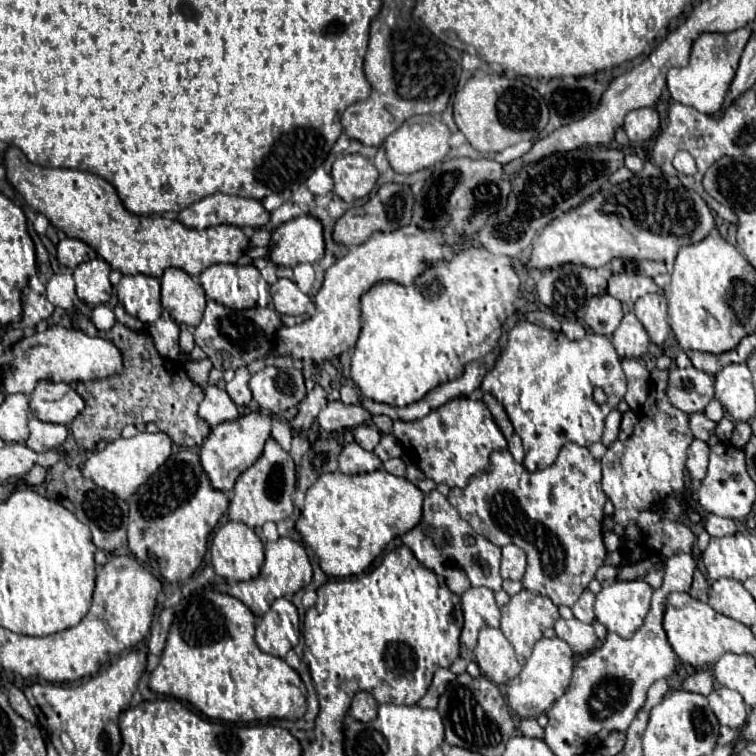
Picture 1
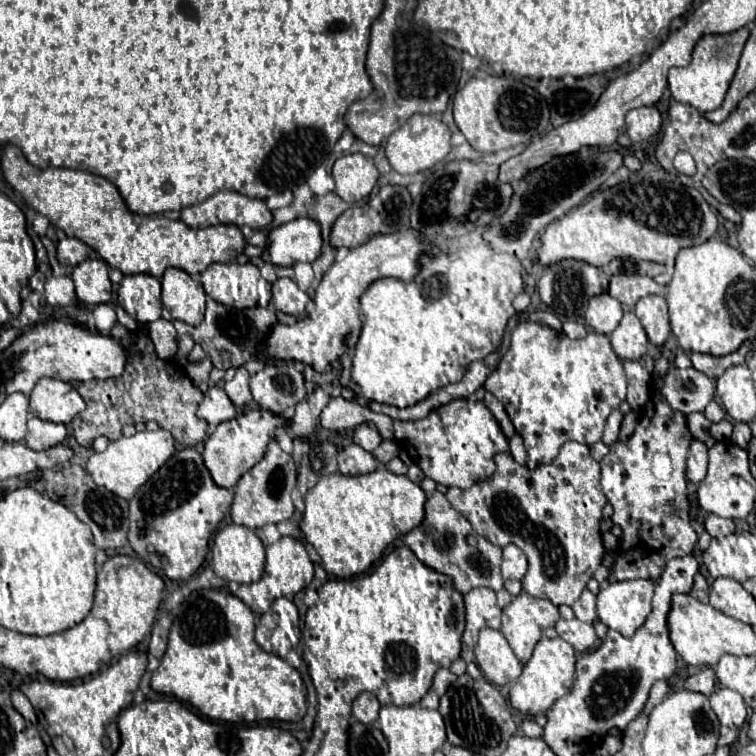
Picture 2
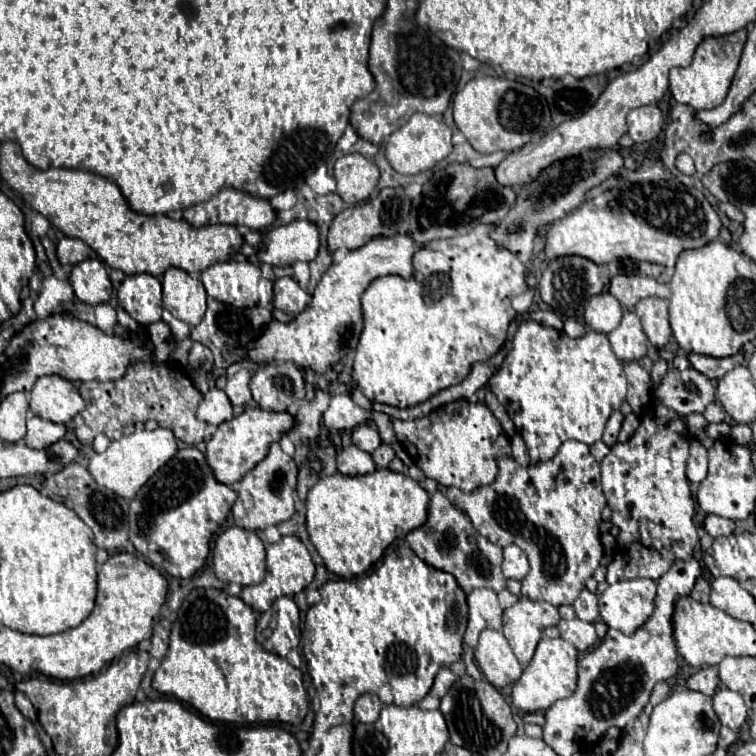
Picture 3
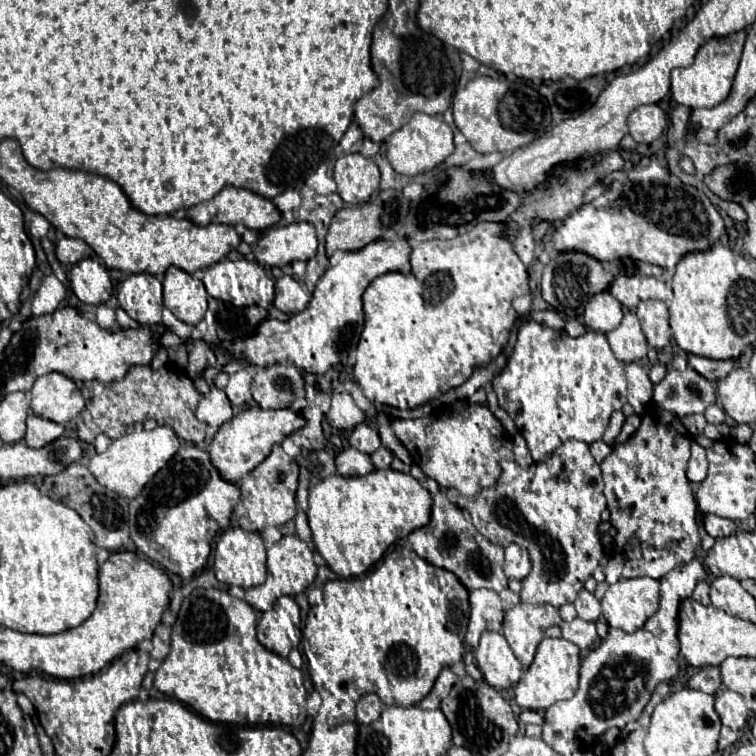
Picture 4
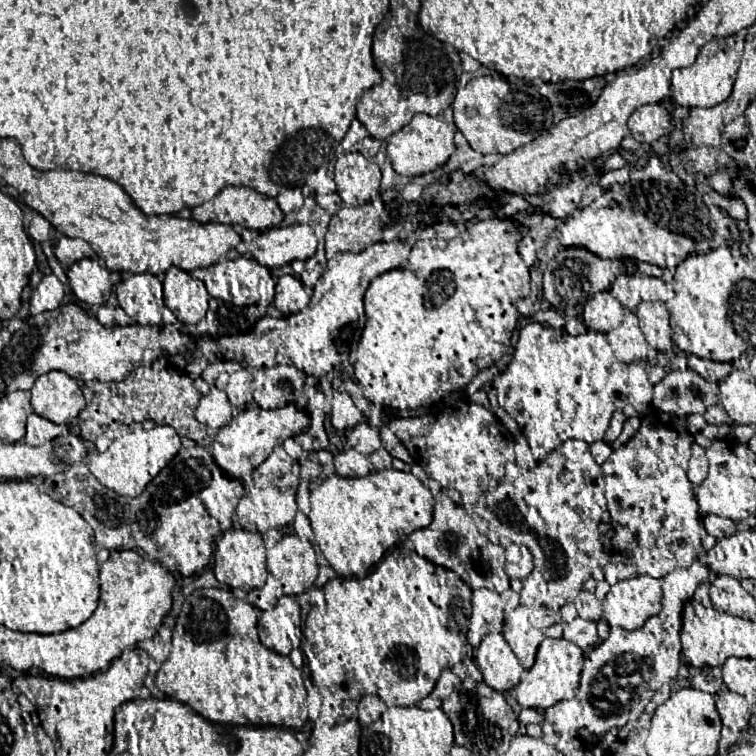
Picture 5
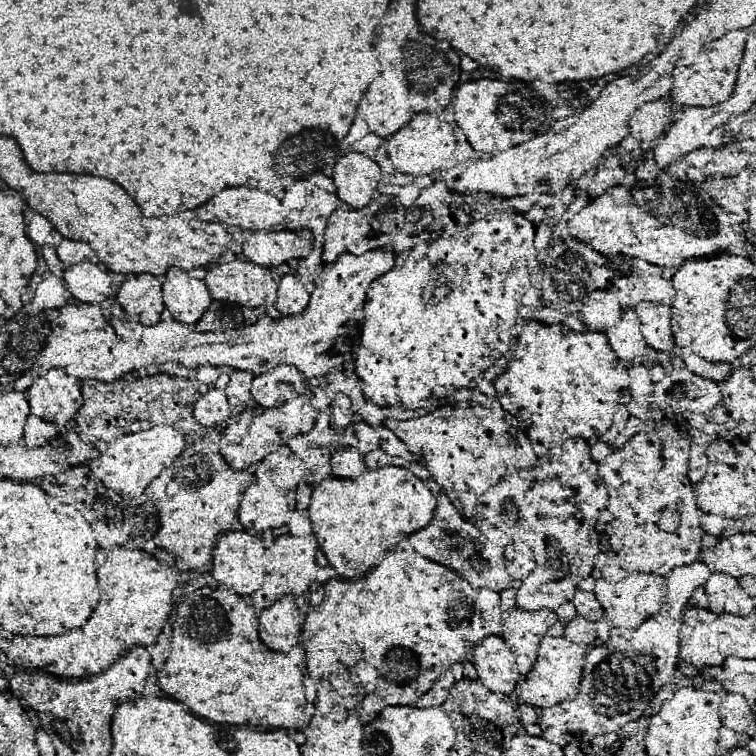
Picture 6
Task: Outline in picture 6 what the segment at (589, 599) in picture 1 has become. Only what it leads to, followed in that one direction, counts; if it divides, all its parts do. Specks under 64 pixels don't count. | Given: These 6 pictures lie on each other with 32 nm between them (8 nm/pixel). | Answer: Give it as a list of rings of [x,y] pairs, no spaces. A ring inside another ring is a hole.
[[[576,592],[576,596],[572,600],[582,618],[592,620],[592,622],[598,622],[602,618],[602,608],[592,592]]]

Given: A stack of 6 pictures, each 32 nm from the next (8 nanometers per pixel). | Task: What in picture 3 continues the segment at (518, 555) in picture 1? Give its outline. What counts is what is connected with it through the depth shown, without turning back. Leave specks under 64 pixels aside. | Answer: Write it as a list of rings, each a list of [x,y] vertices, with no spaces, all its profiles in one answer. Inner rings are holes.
[[[510,544],[504,548],[504,564],[502,564],[502,572],[506,578],[514,578],[514,580],[522,580],[530,570],[528,564],[528,556],[516,546]]]

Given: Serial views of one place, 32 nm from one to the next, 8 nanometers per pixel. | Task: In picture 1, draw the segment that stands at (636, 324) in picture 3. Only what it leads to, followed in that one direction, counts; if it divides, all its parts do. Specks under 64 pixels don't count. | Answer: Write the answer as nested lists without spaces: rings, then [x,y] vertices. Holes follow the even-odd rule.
[[[632,312],[624,314],[620,326],[616,328],[610,340],[620,358],[634,358],[634,360],[644,356],[650,344],[642,322]]]

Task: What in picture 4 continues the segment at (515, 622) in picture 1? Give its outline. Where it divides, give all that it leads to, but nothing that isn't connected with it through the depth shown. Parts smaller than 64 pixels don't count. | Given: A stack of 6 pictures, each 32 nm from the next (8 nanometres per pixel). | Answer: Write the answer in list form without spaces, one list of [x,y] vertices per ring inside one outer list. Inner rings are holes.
[[[520,602],[504,612],[502,634],[524,668],[532,662],[544,630],[552,624],[560,624],[560,616],[552,606],[532,606]]]

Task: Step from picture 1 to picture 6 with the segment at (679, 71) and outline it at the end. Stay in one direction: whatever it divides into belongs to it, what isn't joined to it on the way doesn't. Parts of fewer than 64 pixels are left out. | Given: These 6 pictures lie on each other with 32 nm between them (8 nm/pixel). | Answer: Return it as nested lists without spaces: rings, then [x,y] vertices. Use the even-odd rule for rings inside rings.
[[[732,32],[716,40],[710,48],[704,48],[692,66],[678,66],[672,76],[672,98],[676,104],[688,106],[712,106],[724,102],[734,88],[736,72],[744,56],[744,32]]]

